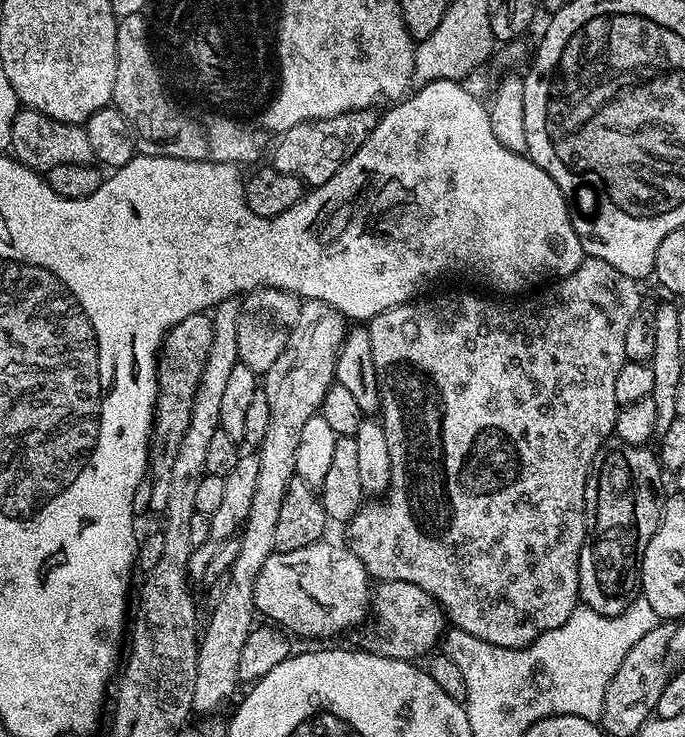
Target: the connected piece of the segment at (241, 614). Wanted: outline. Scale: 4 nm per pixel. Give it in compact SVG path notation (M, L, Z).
M304 300L298 310L298 322L294 322L294 330L282 350L278 354L278 362L270 366L270 370L263 373L262 390L266 394L266 402L270 402L270 430L268 437L258 445L260 458L258 468L258 483L254 489L254 503L250 506L250 514L244 522L244 527L239 533L240 549L231 569L232 581L218 606L207 613L208 625L203 625L198 650L198 678L194 678L194 706L193 713L212 712L232 691L238 687L238 662L242 659L242 646L246 646L246 638L252 633L254 621L252 616L257 615L254 602L254 582L258 578L258 570L262 570L266 558L276 551L274 546L274 533L276 523L282 507L282 498L286 498L286 490L296 476L296 451L298 438L302 438L302 426L310 417L317 415L320 403L326 398L326 390L336 378L336 359L340 347L344 344L346 331L346 318L334 306L321 300Z

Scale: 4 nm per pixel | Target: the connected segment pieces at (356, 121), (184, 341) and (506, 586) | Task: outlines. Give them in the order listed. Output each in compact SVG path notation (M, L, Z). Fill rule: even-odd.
M363 108L341 116L302 122L279 133L278 139L270 148L271 167L278 169L282 174L294 174L308 186L326 182L334 178L334 174L353 156L358 146L362 146L362 142L370 138L370 130L374 130L377 119L377 113L373 109Z
M204 314L182 318L182 322L178 322L164 333L164 343L161 344L156 357L156 412L152 416L152 439L150 441L150 460L153 465L167 466L174 462L174 454L182 442L182 434L186 434L186 426L190 426L194 394L198 390L198 382L206 366L211 341L212 321Z
M586 258L580 263L578 270L574 270L574 274L559 277L555 282L541 287L539 289L541 292L537 296L532 296L529 300L520 300L517 304L511 304L508 301L511 299L508 298L487 300L486 297L475 296L472 292L460 292L457 296L436 296L433 300L417 299L415 302L399 304L396 308L379 312L375 318L367 321L366 327L370 334L370 347L374 350L374 370L378 370L379 415L382 417L384 433L386 434L386 446L390 446L390 474L392 477L386 493L388 504L365 503L356 513L356 517L347 521L348 540L346 539L346 547L360 559L362 566L366 566L369 577L373 581L397 580L398 582L414 582L414 586L422 586L422 590L426 590L426 594L430 594L440 603L445 617L455 627L460 628L466 634L474 634L474 638L482 638L482 642L490 642L494 646L502 646L503 648L525 648L527 644L532 644L546 630L554 630L558 626L562 626L562 622L566 622L566 618L570 618L572 611L581 603L578 570L580 569L580 551L584 545L584 495L586 494L588 472L592 468L594 454L598 454L598 450L604 445L604 441L613 435L616 426L618 405L614 398L614 382L618 379L618 370L622 370L622 366L626 363L626 330L630 327L630 318L634 318L634 314L642 311L640 288L641 285L637 281L631 280L626 274L622 274L622 270L614 270L614 266L610 266L610 262ZM424 376L428 379L429 386L437 392L436 404L440 409L429 414L428 424L436 431L436 444L440 448L435 448L432 444L428 444L424 448Z

